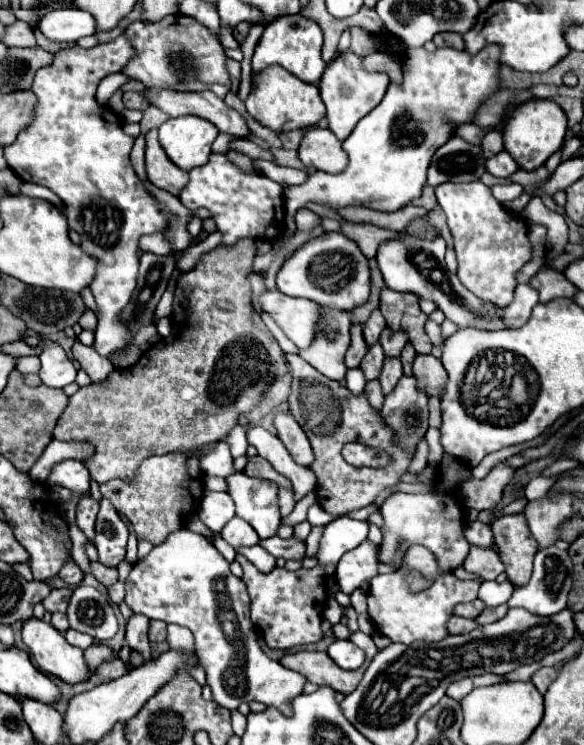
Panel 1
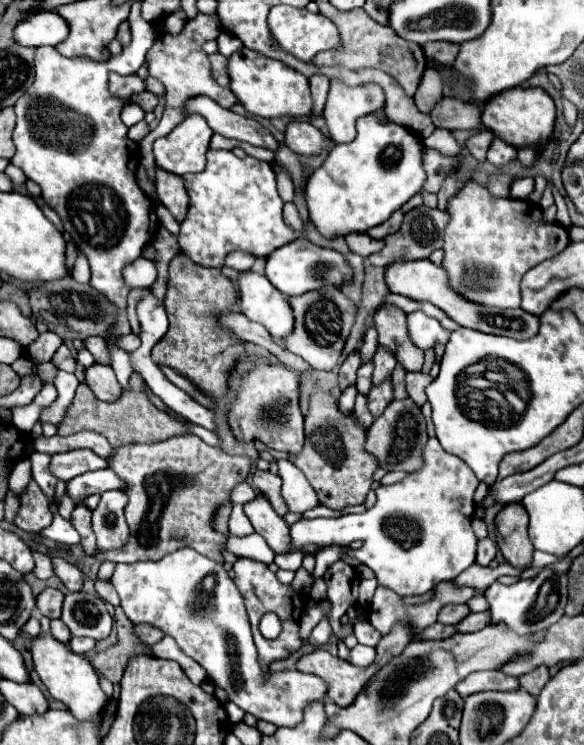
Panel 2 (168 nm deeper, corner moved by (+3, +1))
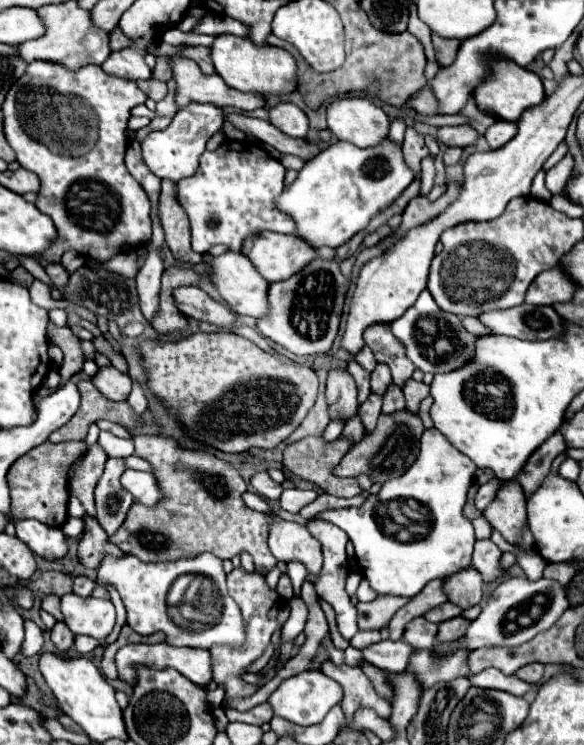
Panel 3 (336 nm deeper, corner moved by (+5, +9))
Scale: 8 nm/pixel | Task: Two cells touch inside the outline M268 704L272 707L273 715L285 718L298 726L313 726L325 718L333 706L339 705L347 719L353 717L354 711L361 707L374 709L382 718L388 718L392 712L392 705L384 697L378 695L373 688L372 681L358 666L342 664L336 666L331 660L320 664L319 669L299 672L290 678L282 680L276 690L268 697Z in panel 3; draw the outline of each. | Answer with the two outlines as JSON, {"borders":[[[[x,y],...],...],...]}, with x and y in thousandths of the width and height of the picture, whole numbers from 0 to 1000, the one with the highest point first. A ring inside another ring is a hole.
{"borders":[[[[558,886],[548,891],[546,899],[580,915],[587,926],[586,941],[580,948],[594,965],[604,962],[606,954],[618,949],[640,952],[642,957],[654,964],[664,964],[671,956],[671,946],[658,936],[647,933],[639,923],[637,914],[613,894],[586,891],[575,894],[567,886]]],[[[526,898],[483,913],[476,923],[464,929],[457,944],[466,949],[467,960],[510,974],[536,974],[551,969],[560,956],[580,946],[586,937],[587,926],[579,914],[557,907],[546,898]]]]}

